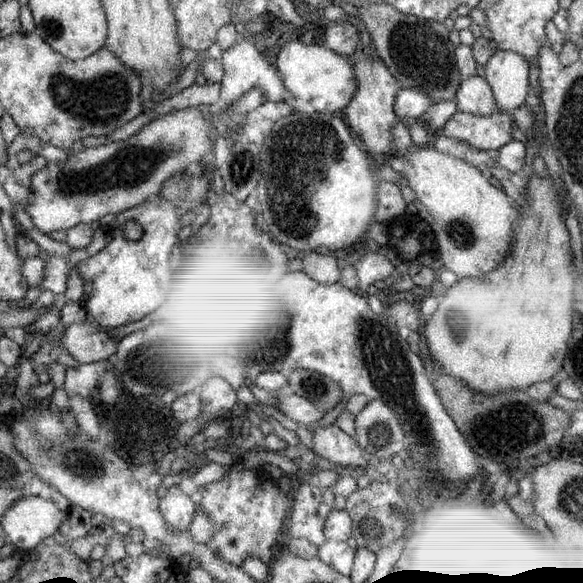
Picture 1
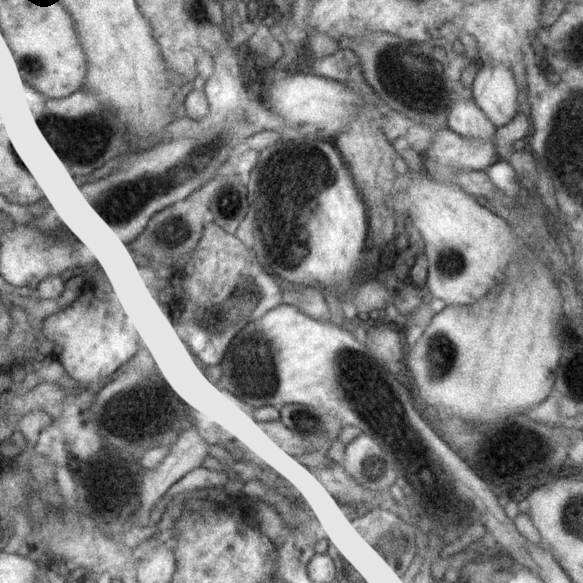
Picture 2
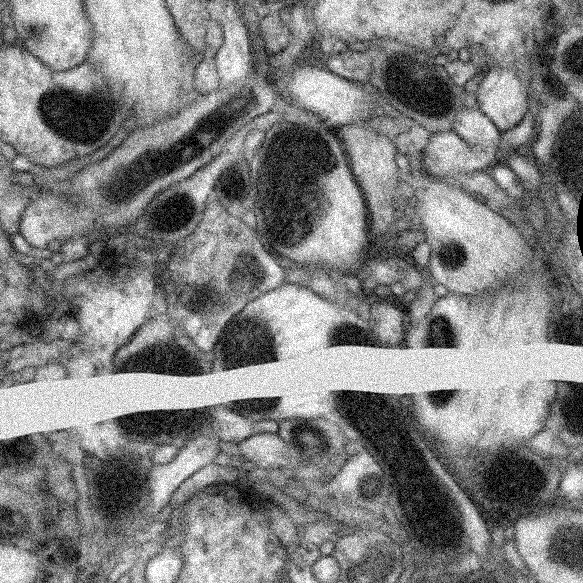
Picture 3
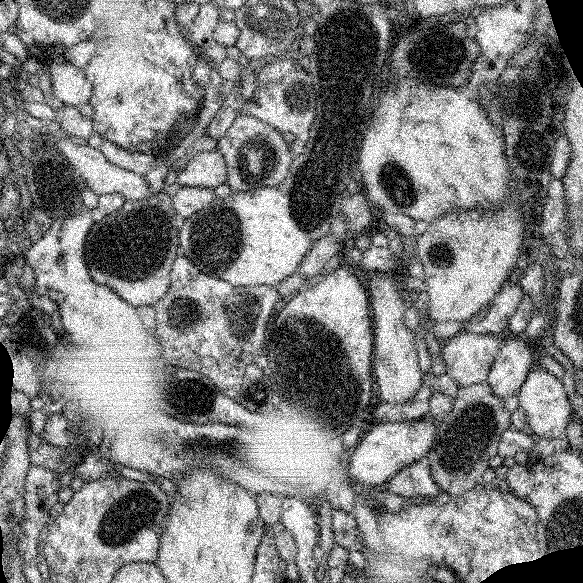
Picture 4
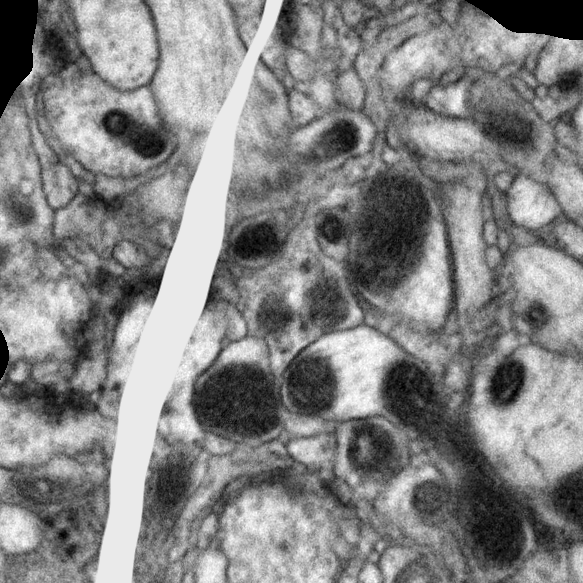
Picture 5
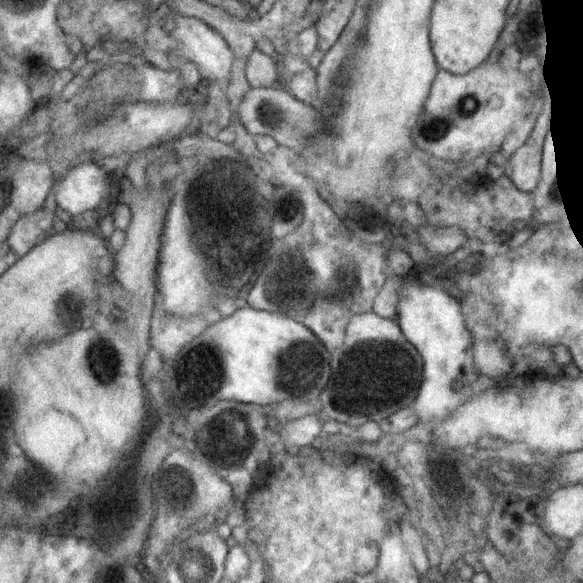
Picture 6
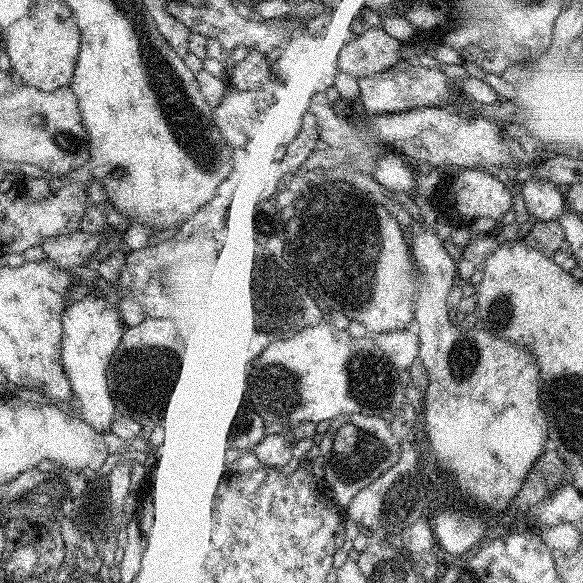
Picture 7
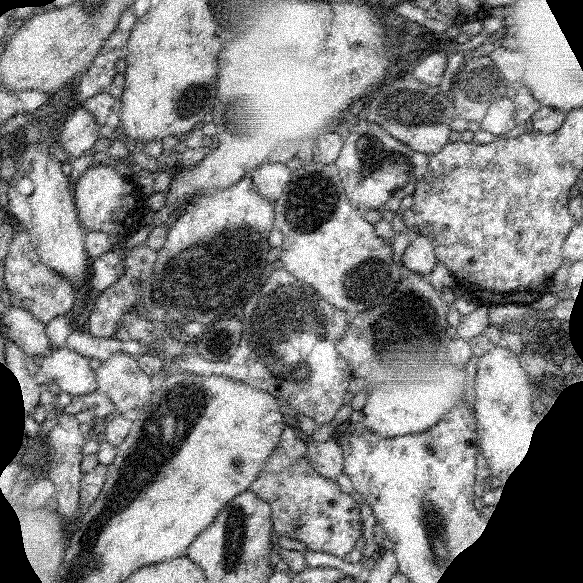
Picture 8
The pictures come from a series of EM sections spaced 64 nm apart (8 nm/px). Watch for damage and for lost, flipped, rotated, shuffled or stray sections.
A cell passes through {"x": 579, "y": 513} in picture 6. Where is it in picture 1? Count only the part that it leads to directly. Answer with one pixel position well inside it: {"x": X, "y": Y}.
{"x": 34, "y": 520}

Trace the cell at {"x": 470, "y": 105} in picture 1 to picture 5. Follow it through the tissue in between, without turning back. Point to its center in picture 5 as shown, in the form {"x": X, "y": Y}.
{"x": 573, "y": 187}

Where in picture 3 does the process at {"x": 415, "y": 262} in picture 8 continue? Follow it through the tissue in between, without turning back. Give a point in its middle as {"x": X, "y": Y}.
{"x": 266, "y": 450}

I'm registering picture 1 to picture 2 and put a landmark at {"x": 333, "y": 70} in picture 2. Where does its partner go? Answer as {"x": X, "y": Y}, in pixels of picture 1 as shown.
{"x": 347, "y": 45}

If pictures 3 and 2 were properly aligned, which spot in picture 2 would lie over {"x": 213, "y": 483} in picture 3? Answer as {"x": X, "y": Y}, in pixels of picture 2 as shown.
{"x": 201, "y": 487}

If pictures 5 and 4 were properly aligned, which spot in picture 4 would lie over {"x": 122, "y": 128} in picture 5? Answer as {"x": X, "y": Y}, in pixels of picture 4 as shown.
{"x": 117, "y": 525}

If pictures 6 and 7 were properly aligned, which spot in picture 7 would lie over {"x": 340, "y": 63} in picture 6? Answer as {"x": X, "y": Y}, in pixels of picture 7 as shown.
{"x": 168, "y": 70}

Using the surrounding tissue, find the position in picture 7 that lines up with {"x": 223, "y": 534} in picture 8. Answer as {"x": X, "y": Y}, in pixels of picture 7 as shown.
{"x": 62, "y": 127}

